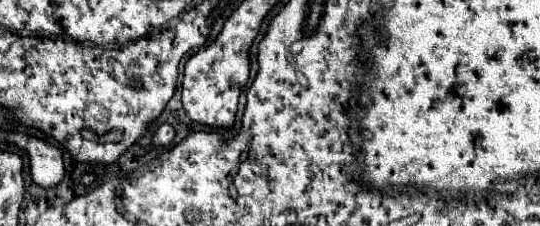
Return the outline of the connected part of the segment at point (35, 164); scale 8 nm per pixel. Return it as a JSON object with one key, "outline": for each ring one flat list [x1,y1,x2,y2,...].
{"outline":[[26,137,24,149,30,157,30,177,36,185,48,189,62,181,64,163,62,151,56,145,50,145,36,137]]}

